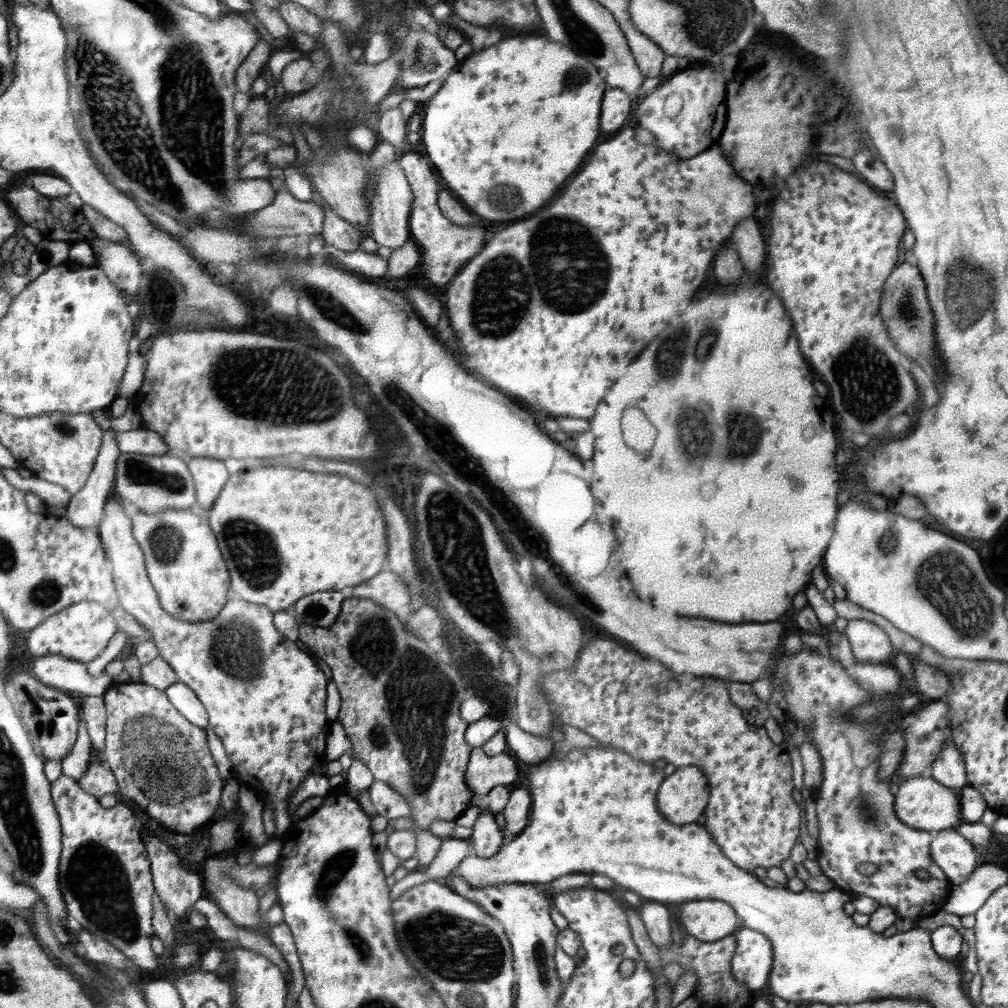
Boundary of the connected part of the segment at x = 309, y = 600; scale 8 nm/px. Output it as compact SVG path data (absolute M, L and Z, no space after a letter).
M318 591L299 598L291 612L301 623L330 628L339 617L343 601L344 595L341 591Z

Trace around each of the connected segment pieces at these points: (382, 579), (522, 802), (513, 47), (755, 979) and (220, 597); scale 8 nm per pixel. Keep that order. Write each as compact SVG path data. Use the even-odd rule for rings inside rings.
M380 571L370 581L354 586L352 596L373 600L376 604L391 610L402 621L411 612L411 588L407 585L406 581L400 580L400 576L396 576L392 572Z
M512 788L508 803L504 808L506 829L513 837L518 836L529 823L531 816L532 798L526 789Z
M507 33L506 36L508 36L508 40L500 40L478 53L472 52L463 67L457 67L449 74L440 90L428 101L420 130L420 139L426 148L426 156L432 162L432 166L436 168L436 172L440 174L442 182L448 186L448 190L454 192L456 198L460 202L464 202L470 210L474 210L478 216L488 218L488 220L524 218L528 214L520 214L520 212L538 210L556 196L556 192L562 188L562 184L580 168L582 160L586 158L586 154L594 148L596 140L600 138L602 130L598 124L598 118L601 113L601 100L604 91L608 88L603 72L571 48L558 42L546 40L546 38L538 38L538 36L522 36L522 34L515 33ZM506 188L514 190L512 194L528 194L528 196L504 196Z
M742 929L735 934L736 948L731 960L732 976L752 991L768 984L773 963L771 942L760 932Z
M187 508L165 510L158 514L146 514L140 510L130 518L134 538L144 553L148 579L157 592L162 608L176 620L186 622L202 622L218 616L231 596L230 576L221 550L216 544L217 537L208 528L209 520L206 515L195 515Z

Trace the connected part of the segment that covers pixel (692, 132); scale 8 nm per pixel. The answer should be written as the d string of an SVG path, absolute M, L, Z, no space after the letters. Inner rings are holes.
M686 68L677 71L660 88L647 92L646 97L636 110L637 126L645 128L655 136L656 148L664 148L680 158L692 158L710 148L722 132L724 122L716 122L720 104L726 96L726 80L718 68ZM670 94L680 94L683 100L682 109L675 117L668 117L664 113L664 101Z

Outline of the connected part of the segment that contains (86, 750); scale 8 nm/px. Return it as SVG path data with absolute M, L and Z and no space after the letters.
M81 721L81 728L77 731L77 738L73 742L73 747L61 762L62 774L74 778L76 782L80 781L84 772L88 770L90 752L92 752L91 738Z

